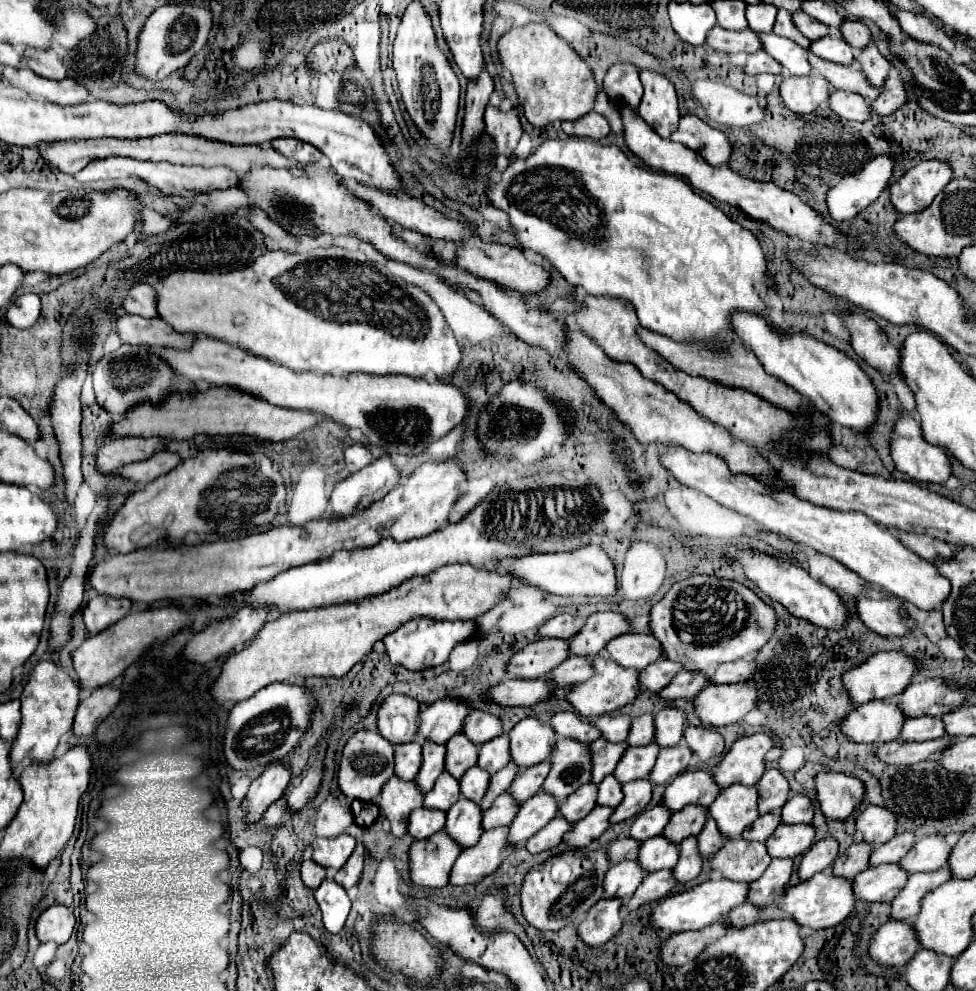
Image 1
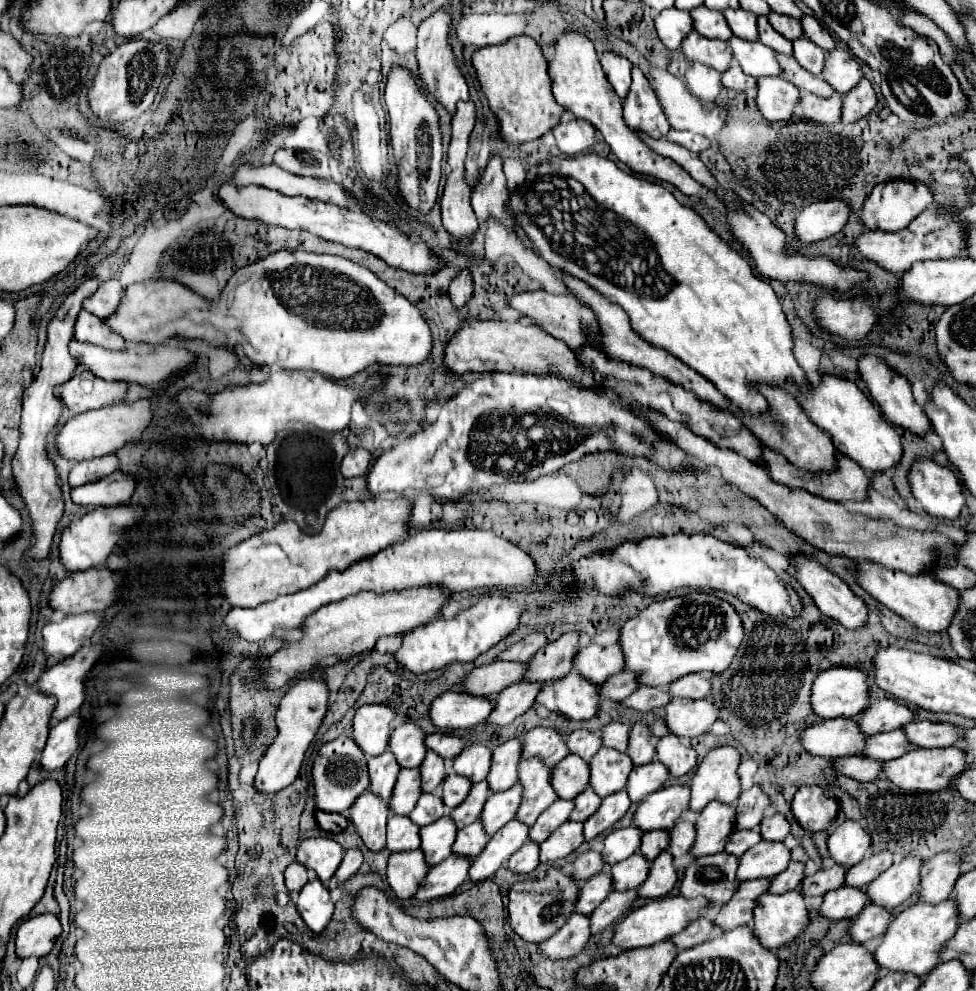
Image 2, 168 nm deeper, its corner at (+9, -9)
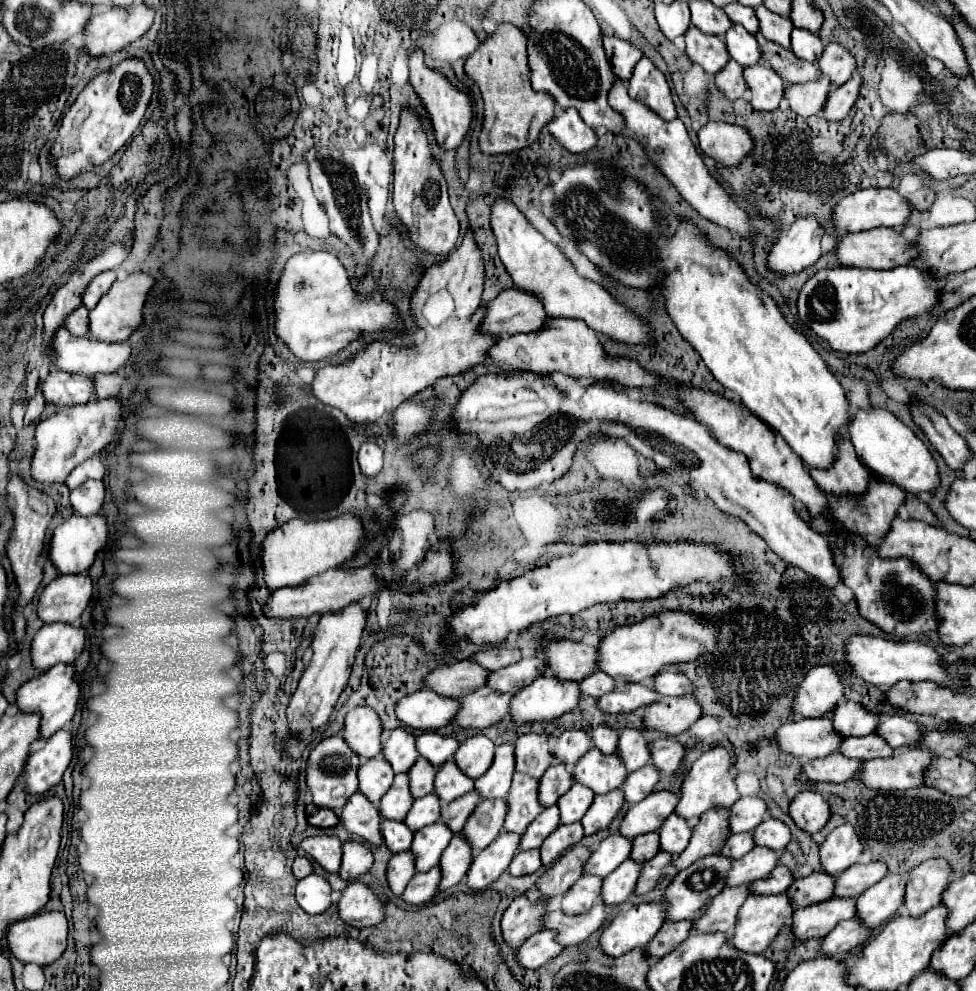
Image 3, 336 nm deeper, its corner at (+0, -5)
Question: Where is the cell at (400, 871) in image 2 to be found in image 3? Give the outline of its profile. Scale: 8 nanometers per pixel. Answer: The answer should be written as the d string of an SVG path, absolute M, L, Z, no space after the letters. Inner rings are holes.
M400 852L394 854L388 862L388 870L386 870L386 880L388 880L388 888L392 890L394 896L400 896L408 884L408 880L414 876L414 856L412 852Z

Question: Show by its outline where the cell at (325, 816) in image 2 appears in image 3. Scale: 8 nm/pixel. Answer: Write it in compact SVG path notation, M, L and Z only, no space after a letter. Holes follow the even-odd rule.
M316 804L306 806L306 820L308 820L308 824L318 826L318 828L330 828L330 826L338 824L338 816L332 810L318 808Z

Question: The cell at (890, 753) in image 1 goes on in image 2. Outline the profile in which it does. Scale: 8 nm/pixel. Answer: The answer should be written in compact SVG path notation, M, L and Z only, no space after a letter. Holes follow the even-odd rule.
M847 756L847 758L837 758L835 760L835 770L839 774L851 776L857 782L871 782L879 778L879 772L883 772L881 760L867 760L867 756Z

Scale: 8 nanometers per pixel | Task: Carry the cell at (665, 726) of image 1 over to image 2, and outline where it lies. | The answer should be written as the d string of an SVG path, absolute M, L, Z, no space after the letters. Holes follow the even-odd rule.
M633 724L631 734L629 734L627 754L631 756L635 766L655 760L653 758L655 756L655 744L651 740L653 740L653 732L645 724Z

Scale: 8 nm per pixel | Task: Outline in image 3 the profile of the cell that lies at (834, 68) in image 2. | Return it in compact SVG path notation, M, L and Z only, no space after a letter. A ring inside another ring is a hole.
M826 44L818 66L834 86L842 86L856 70L856 60L840 44Z

